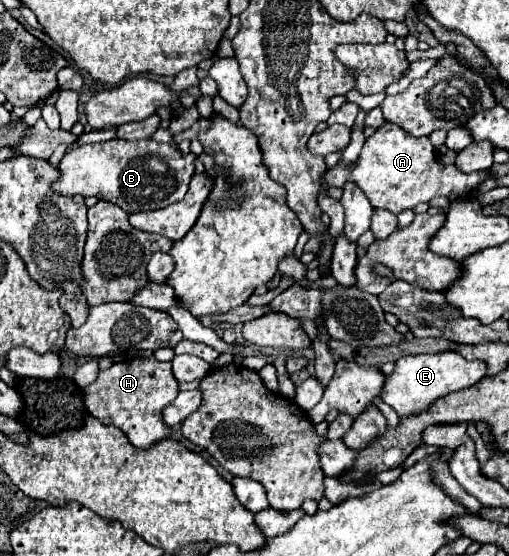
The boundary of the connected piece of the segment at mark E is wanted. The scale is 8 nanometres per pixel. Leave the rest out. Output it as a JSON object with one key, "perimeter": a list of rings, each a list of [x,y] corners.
{"perimeter":[[[439,352],[439,354],[417,354],[417,356],[403,356],[395,372],[387,376],[387,382],[381,392],[381,400],[387,402],[401,418],[411,414],[427,412],[433,400],[439,400],[451,392],[469,388],[483,380],[487,374],[485,364],[481,360],[465,360],[459,352]]]}

